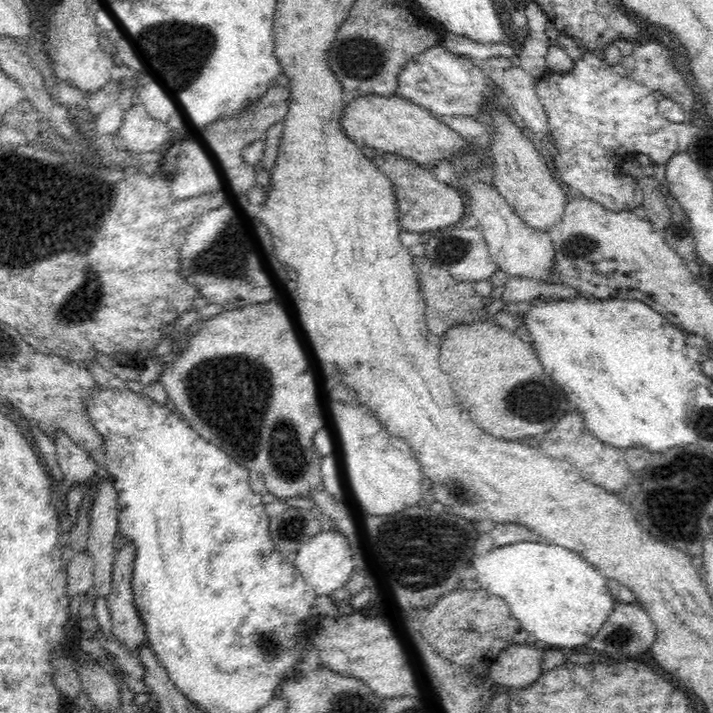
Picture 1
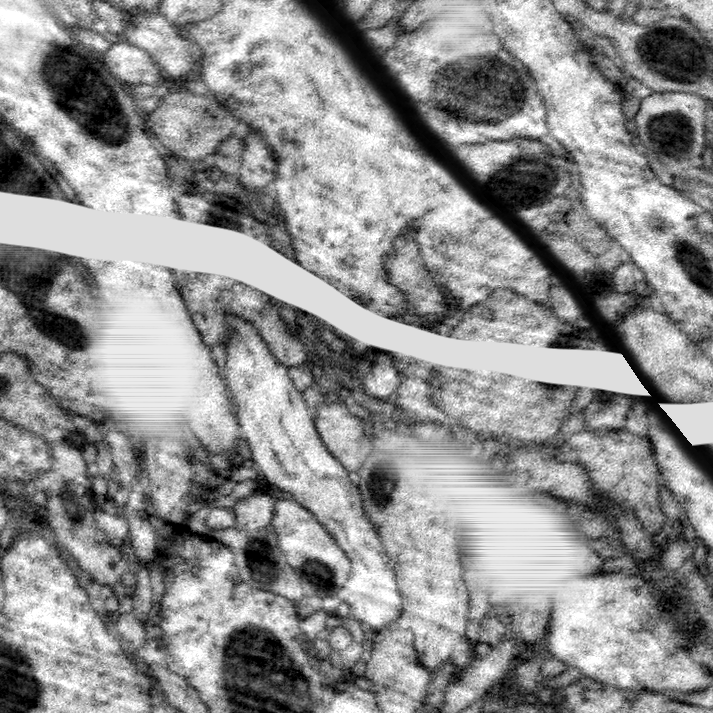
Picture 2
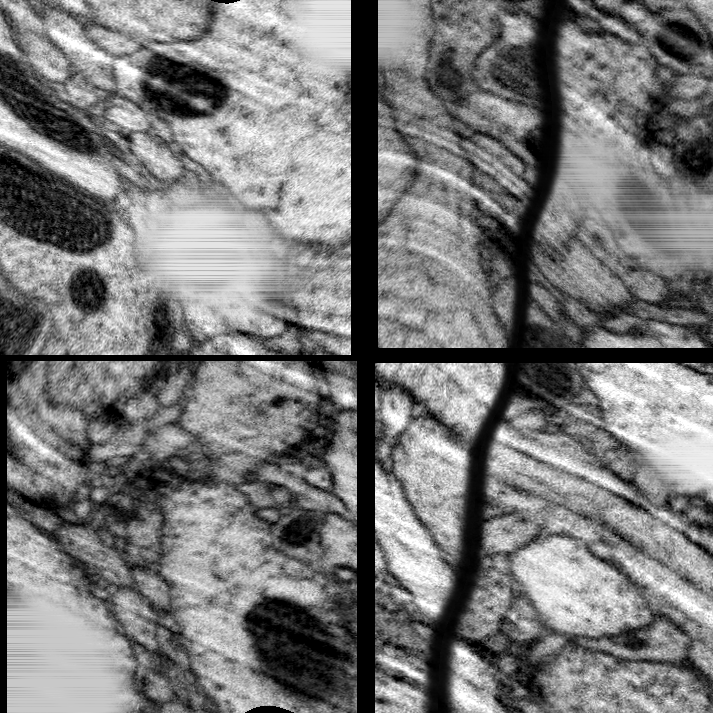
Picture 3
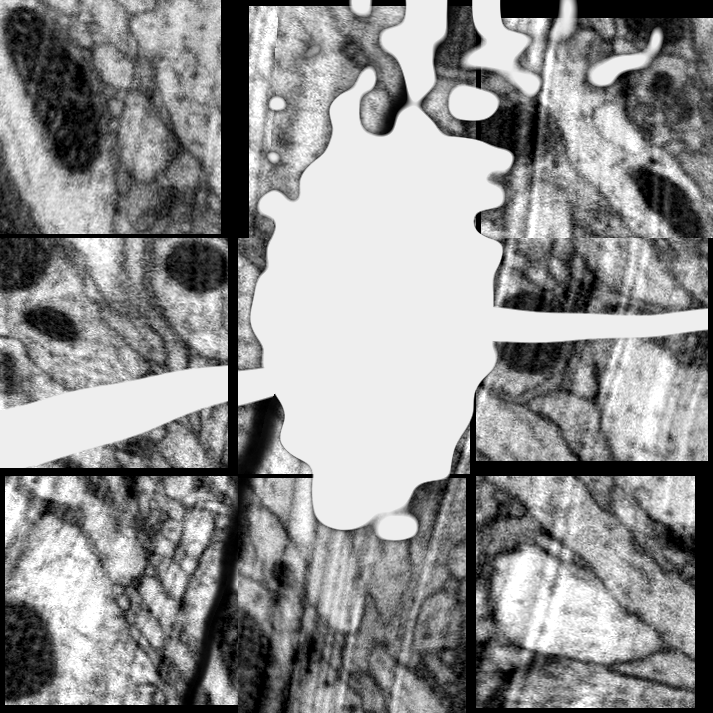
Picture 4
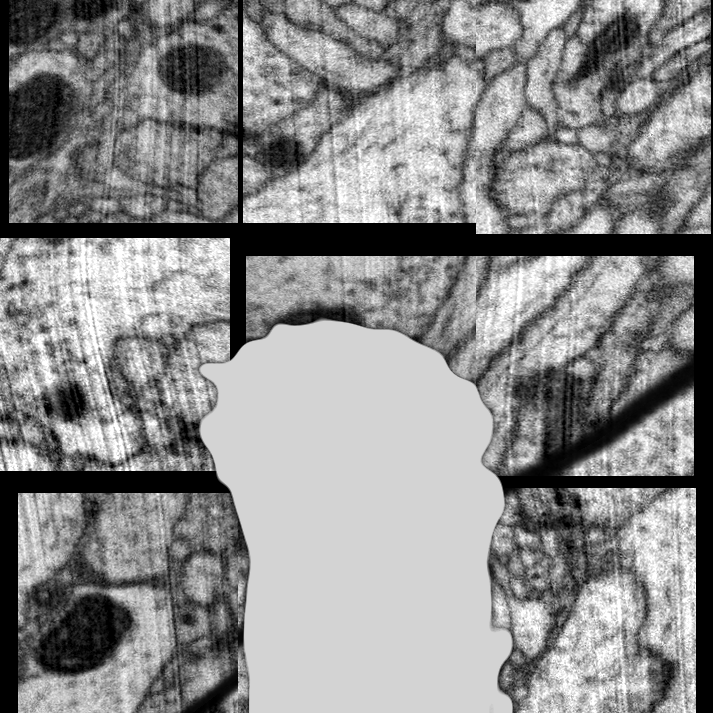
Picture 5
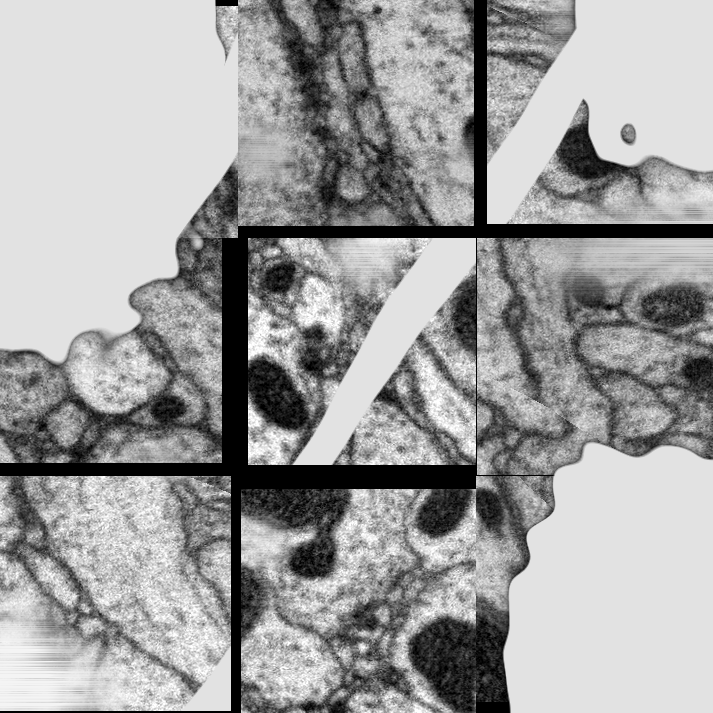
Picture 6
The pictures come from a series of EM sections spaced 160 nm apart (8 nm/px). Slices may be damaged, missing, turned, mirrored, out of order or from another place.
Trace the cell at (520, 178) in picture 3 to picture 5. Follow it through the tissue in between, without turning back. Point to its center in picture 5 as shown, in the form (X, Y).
(224, 182)

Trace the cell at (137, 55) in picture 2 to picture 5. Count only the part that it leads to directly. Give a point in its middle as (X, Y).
(642, 93)

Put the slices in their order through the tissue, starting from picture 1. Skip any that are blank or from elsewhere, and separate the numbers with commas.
1, 6, 3, 4, 2, 5

